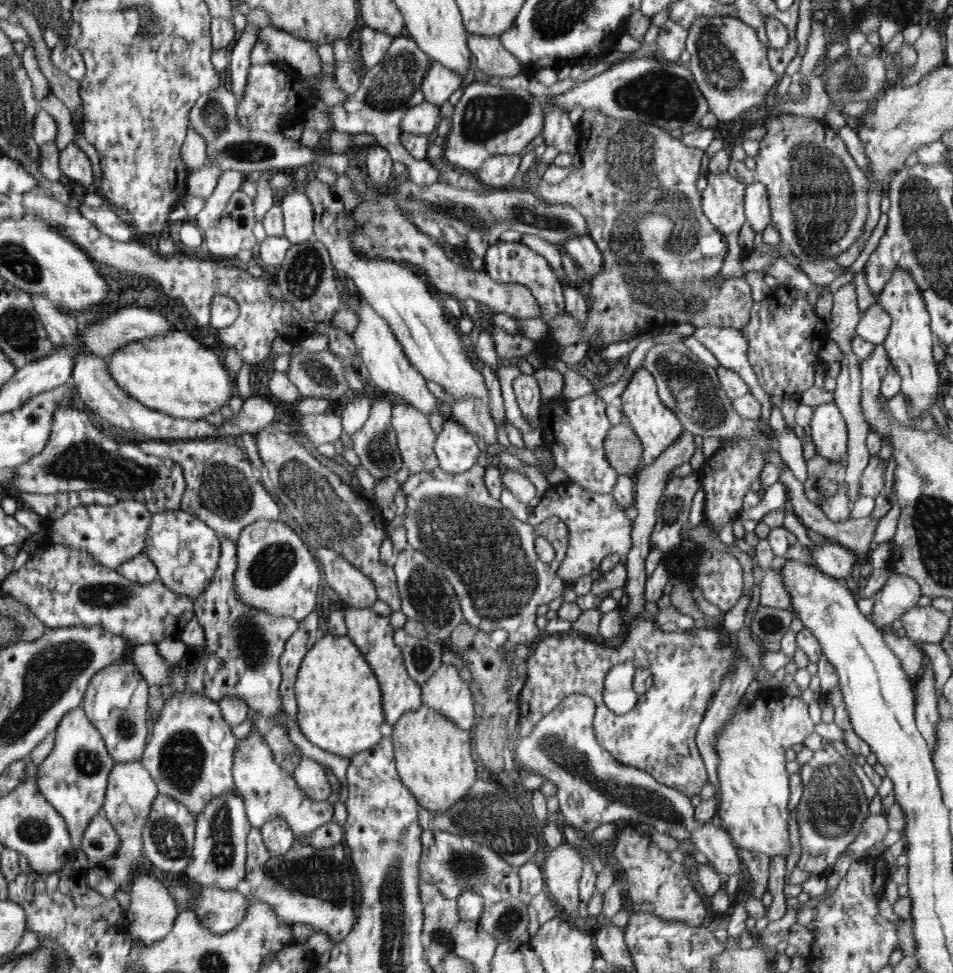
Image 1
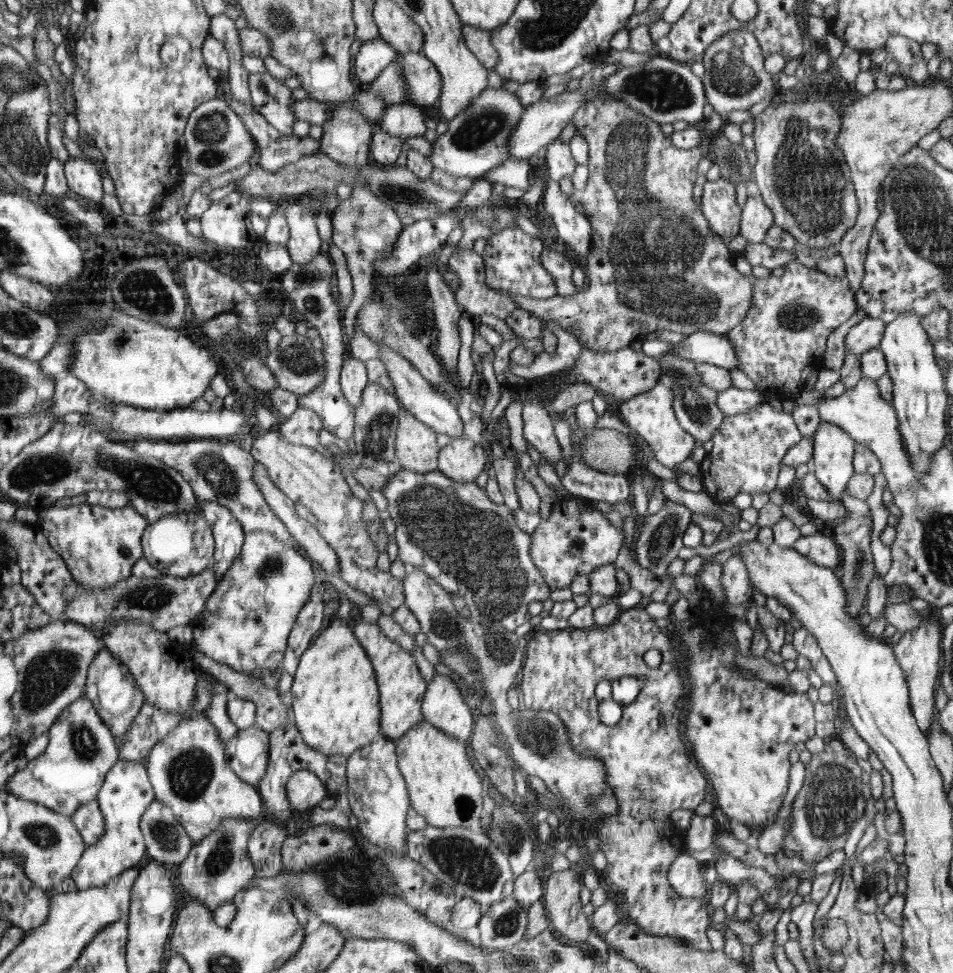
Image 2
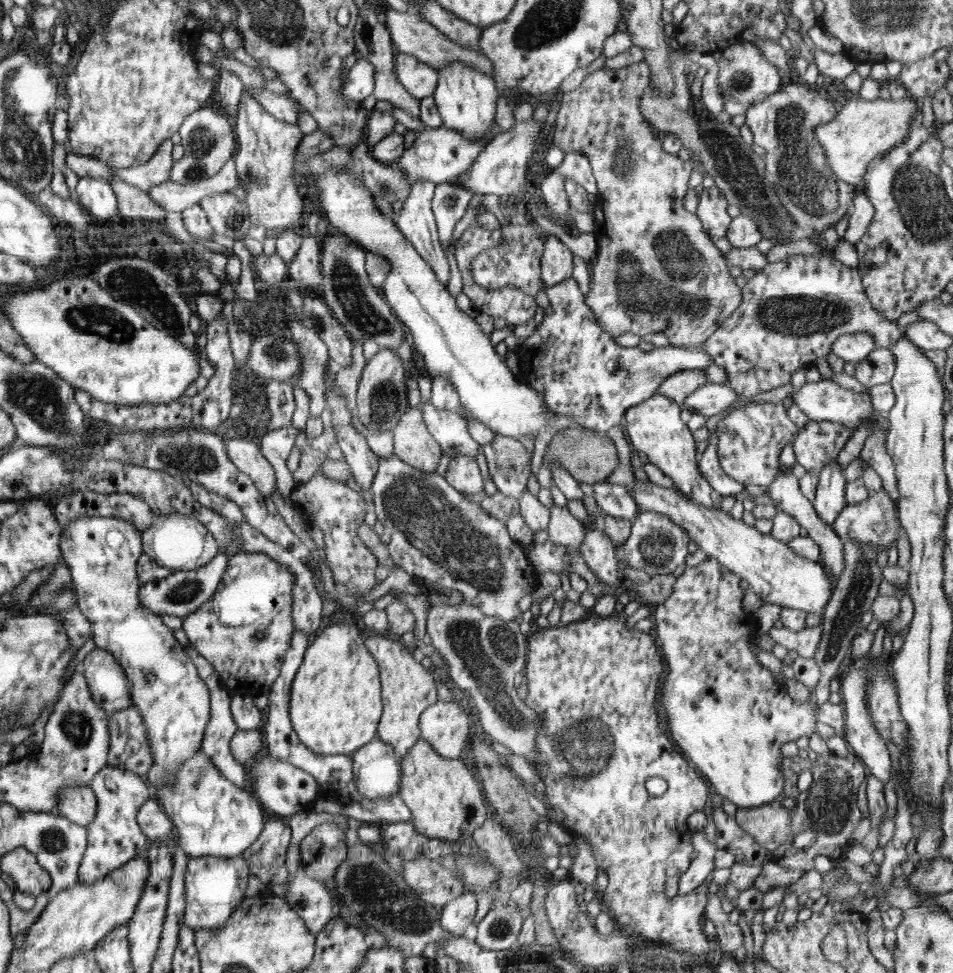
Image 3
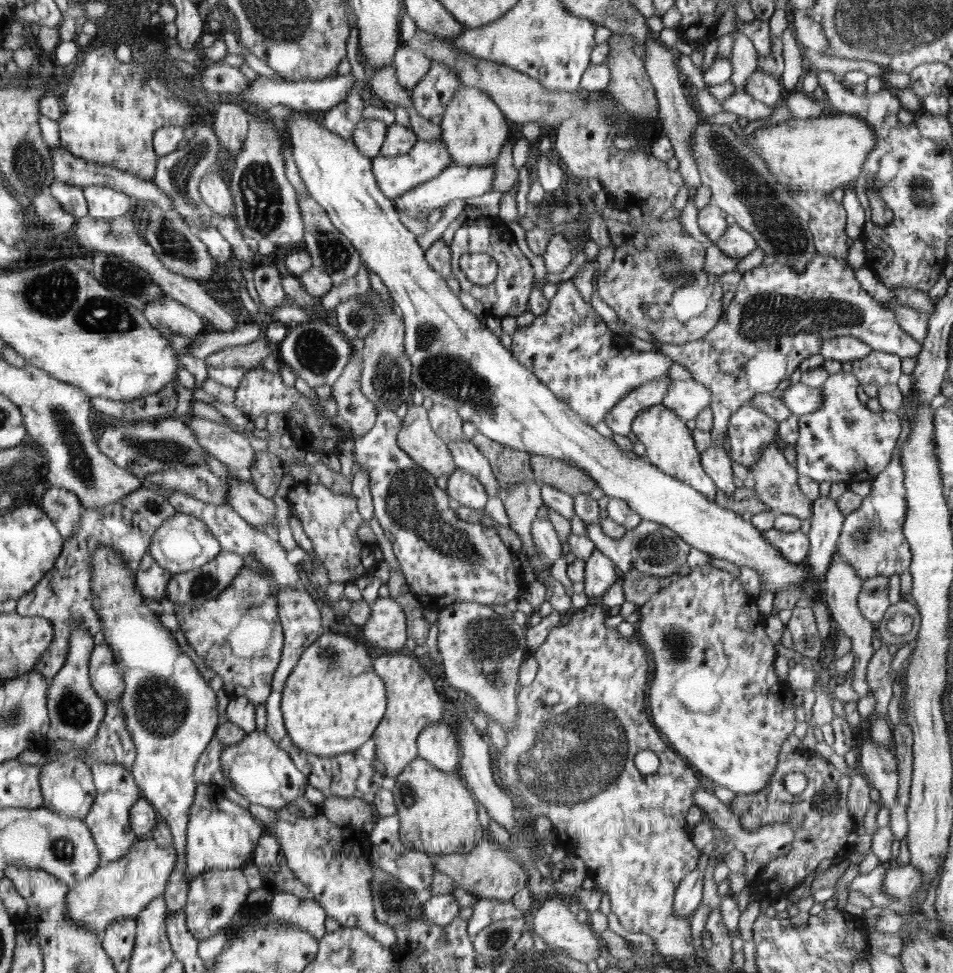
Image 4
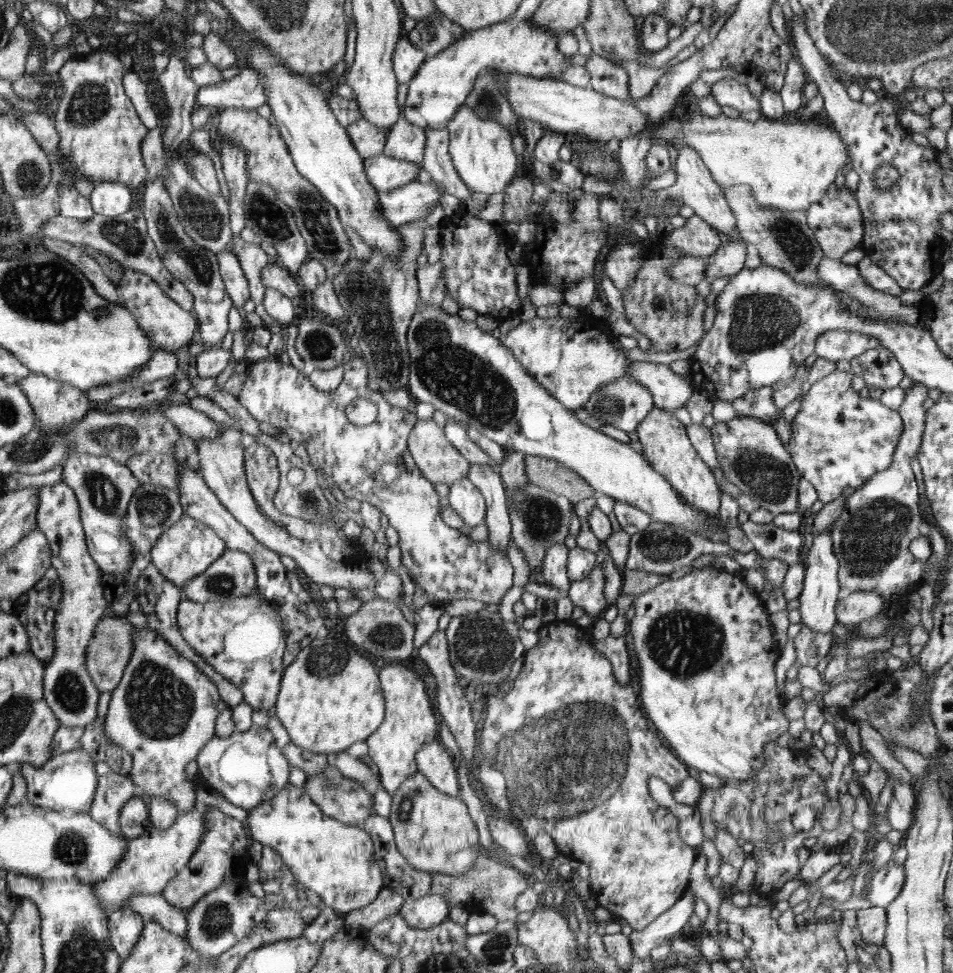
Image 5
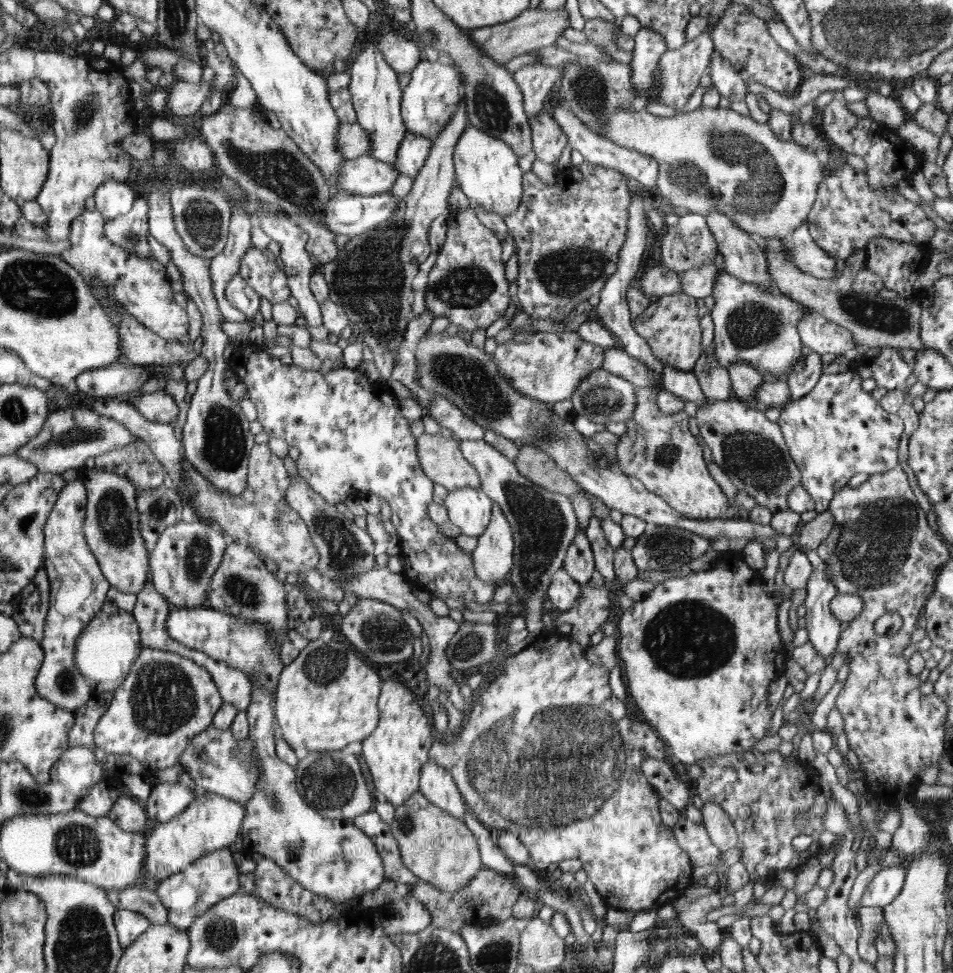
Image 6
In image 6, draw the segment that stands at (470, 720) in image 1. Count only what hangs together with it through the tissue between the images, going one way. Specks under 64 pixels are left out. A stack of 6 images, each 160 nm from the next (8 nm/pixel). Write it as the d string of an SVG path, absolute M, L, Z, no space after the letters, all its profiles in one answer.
M428 762L423 766L419 790L436 806L463 821L464 802L456 785L455 780L452 780L451 771L446 767L439 766L436 762Z

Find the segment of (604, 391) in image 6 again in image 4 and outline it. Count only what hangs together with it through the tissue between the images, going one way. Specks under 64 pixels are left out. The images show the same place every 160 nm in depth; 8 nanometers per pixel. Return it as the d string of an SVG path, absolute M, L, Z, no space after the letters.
M668 378L652 380L639 386L636 390L627 394L612 411L606 415L604 422L612 430L613 434L620 436L632 436L631 425L634 418L650 408L650 405L657 405L663 402L663 398L669 388Z

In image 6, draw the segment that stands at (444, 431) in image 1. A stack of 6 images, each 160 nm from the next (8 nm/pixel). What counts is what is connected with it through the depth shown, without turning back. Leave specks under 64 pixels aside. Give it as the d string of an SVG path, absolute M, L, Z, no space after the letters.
M481 488L448 491L444 504L450 522L460 528L461 534L478 538L490 526L494 503Z

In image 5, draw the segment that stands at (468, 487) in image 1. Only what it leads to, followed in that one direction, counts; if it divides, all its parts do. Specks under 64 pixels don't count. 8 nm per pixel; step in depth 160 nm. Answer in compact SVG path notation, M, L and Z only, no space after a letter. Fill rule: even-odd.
M360 356L356 357L348 357L345 363L344 375L342 381L339 384L339 387L330 392L318 391L312 383L308 380L307 372L300 372L296 367L291 365L291 363L284 364L278 362L278 360L274 360L272 358L268 360L260 360L258 362L246 363L243 368L246 369L247 378L240 390L240 393L237 396L239 403L245 408L245 410L254 418L256 421L260 422L269 422L276 428L282 429L282 433L288 434L291 440L297 440L298 442L302 442L306 446L306 450L308 452L308 456L310 457L310 463L313 464L316 472L317 466L320 466L322 470L324 470L324 476L326 478L326 482L328 486L330 486L330 490L333 484L336 484L340 490L345 494L348 498L356 498L356 500L368 501L372 506L375 506L379 511L388 518L389 525L398 532L399 536L399 547L401 550L401 564L404 564L410 572L412 572L413 576L416 579L417 585L425 590L429 604L434 607L443 607L446 606L451 600L460 600L463 598L473 598L474 600L481 600L487 605L500 603L501 598L509 592L510 588L513 585L513 564L506 560L506 556L504 556L504 551L499 551L491 546L489 540L482 540L481 542L474 541L470 539L467 534L463 534L459 529L450 528L443 520L442 515L440 514L440 502L438 502L438 494L436 494L436 490L434 490L434 483L430 484L430 480L422 473L419 469L418 464L414 464L415 460L412 460L413 455L408 447L408 438L411 434L412 428L412 418L414 418L414 424L416 424L416 414L412 414L412 412L408 412L407 409L403 408L394 408L392 403L388 406L388 401L385 398L382 398L378 392L370 392L368 388L368 369L367 362L361 358ZM360 397L370 398L371 401L377 405L377 410L379 414L377 415L376 420L372 423L371 426L360 427L356 426L354 423L350 422L350 418L347 415L347 406L350 402L356 400Z

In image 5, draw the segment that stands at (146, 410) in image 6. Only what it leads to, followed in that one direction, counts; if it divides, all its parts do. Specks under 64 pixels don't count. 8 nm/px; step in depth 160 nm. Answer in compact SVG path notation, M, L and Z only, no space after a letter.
M171 404L164 410L164 416L172 421L180 433L190 438L217 438L221 432L219 424L206 414L194 410L189 404Z

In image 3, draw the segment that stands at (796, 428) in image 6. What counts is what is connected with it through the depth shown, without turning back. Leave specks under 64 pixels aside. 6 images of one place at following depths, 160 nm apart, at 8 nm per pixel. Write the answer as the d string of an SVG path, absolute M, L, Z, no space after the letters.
M810 420L808 422L805 428L799 431L792 446L796 463L818 477L824 465L836 462L838 452L842 450L854 430L838 423Z

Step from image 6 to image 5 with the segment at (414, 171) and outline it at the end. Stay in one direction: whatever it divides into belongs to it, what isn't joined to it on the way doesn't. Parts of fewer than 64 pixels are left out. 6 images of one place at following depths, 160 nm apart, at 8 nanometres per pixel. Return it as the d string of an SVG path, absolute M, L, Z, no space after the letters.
M400 116L395 128L387 134L387 142L383 154L389 158L412 162L422 166L426 157L427 132Z

